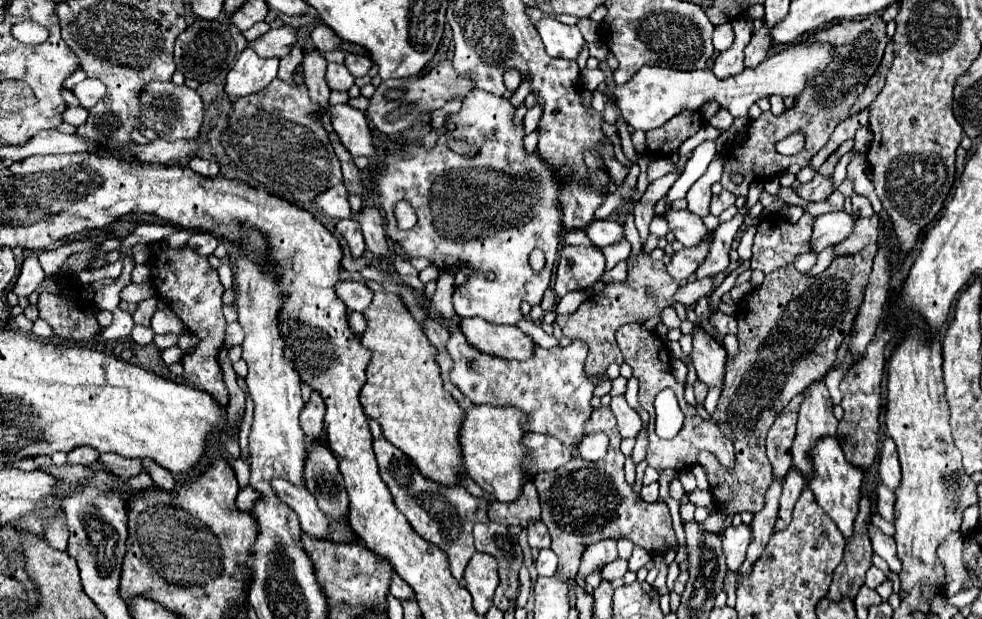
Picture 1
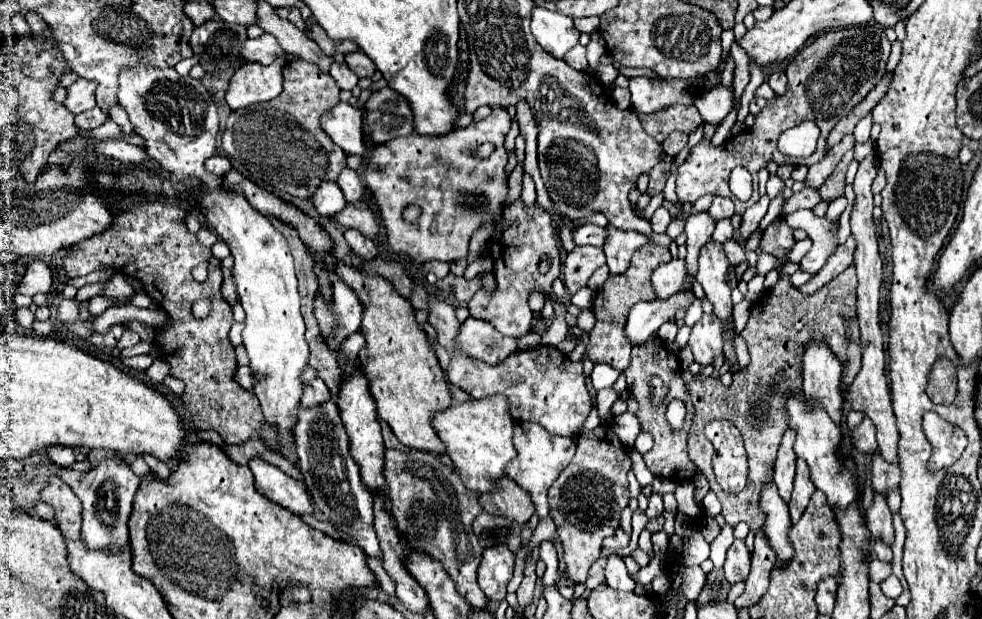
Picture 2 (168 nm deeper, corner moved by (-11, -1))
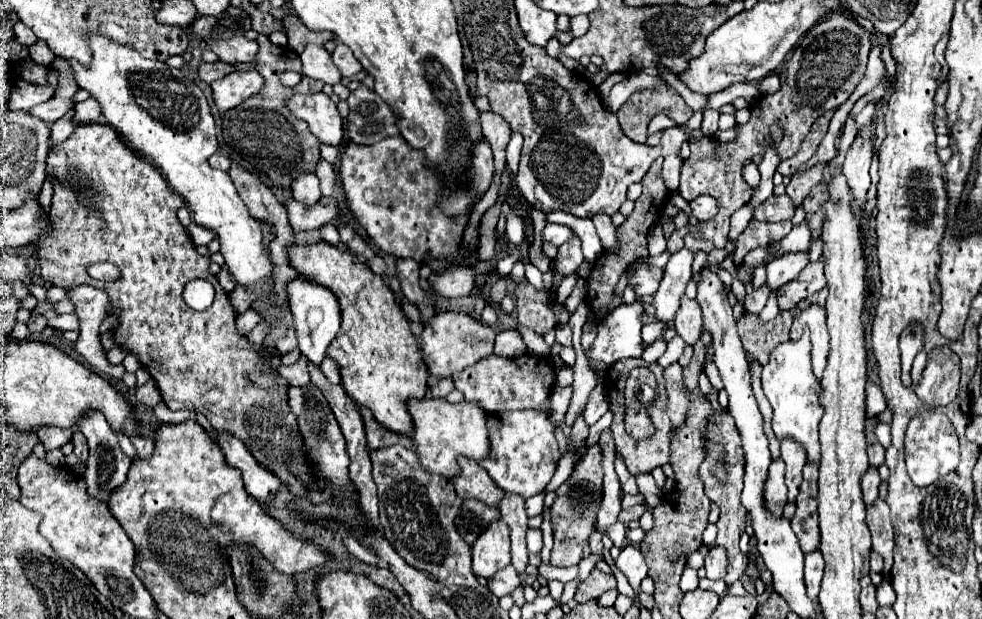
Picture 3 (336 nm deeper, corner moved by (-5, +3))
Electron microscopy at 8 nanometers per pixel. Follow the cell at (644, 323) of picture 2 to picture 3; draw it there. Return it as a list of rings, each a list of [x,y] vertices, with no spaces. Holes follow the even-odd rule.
[[[642,303],[620,305],[616,307],[604,321],[598,323],[598,335],[586,357],[592,361],[604,361],[612,365],[620,359],[640,357],[642,337],[640,337],[640,315],[644,313]]]

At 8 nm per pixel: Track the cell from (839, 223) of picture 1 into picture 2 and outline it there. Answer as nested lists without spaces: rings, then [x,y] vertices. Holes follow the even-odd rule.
[[[800,209],[790,213],[786,217],[786,223],[790,227],[804,229],[812,239],[812,249],[800,261],[800,267],[808,273],[816,273],[838,247],[838,221],[816,217],[810,209]]]

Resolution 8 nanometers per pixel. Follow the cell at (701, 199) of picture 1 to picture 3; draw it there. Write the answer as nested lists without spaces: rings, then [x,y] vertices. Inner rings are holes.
[[[682,249],[670,257],[664,267],[664,275],[660,281],[658,291],[654,293],[654,317],[656,321],[672,321],[674,313],[678,311],[678,301],[684,295],[686,283],[692,277],[692,261],[694,255],[688,249]]]

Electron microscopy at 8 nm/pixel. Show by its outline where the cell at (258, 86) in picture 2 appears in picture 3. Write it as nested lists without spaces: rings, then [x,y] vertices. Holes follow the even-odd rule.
[[[234,71],[214,81],[210,87],[218,111],[226,113],[262,89],[262,75],[258,71]]]

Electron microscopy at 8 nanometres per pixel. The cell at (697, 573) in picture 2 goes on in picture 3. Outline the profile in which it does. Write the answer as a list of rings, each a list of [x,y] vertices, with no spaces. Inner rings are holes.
[[[686,567],[684,573],[682,573],[682,579],[680,579],[680,589],[686,593],[686,591],[696,589],[696,587],[698,587],[698,575],[696,575],[696,569]]]

